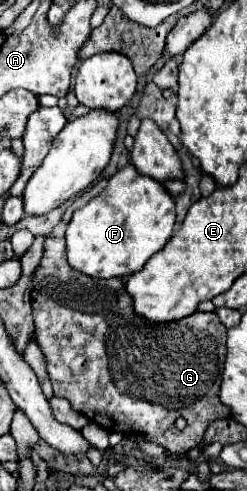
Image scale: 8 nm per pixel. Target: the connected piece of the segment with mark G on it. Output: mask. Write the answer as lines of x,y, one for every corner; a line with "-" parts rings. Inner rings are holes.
54,233
44,239
44,255
32,273
32,285
36,343
42,347
54,397
68,399
74,411
106,431
142,433
174,455
188,453
188,449
202,443
202,435
214,419
230,415
218,397
222,383
220,371
226,359
226,327
218,321
216,313
198,311
166,325
150,323
134,315
132,299
126,295
122,279
92,279
74,271
66,261
64,237
56,237
-
176,417
186,419
184,431
174,427

